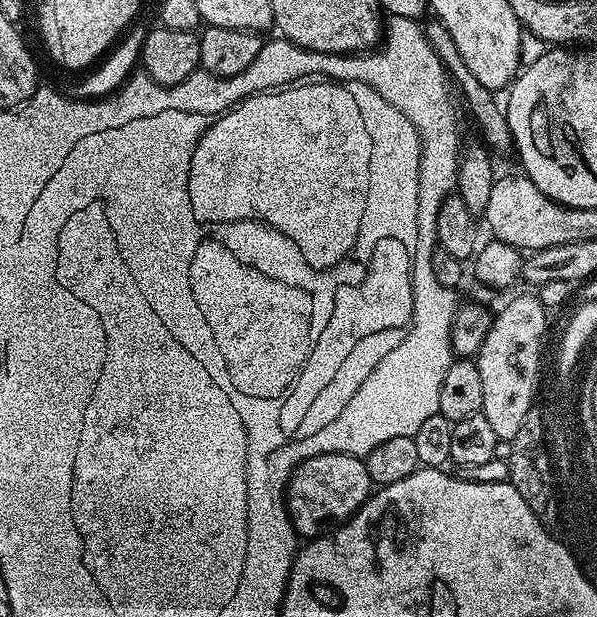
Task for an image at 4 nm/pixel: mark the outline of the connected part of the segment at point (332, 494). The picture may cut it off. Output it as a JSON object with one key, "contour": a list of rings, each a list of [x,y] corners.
{"contour":[[[348,453],[314,455],[313,458],[308,458],[297,465],[287,482],[286,508],[292,528],[304,539],[321,536],[325,531],[333,528],[332,521],[336,521],[335,523],[347,521],[368,500],[373,489],[372,480],[361,458],[351,457]]]}

